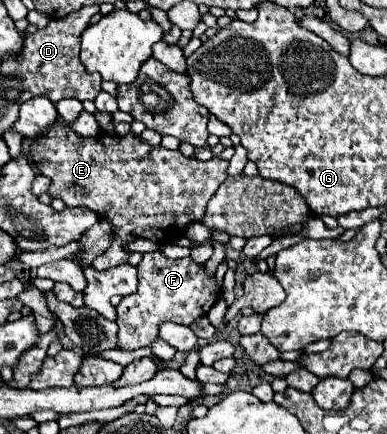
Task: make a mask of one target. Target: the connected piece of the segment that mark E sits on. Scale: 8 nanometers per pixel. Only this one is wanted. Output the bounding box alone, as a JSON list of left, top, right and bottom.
[31,123,229,271]

